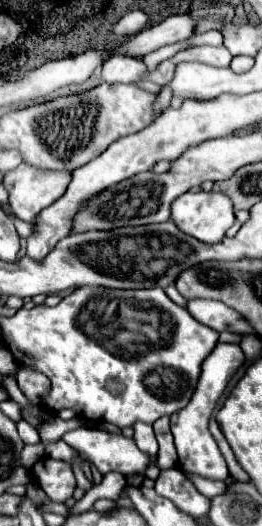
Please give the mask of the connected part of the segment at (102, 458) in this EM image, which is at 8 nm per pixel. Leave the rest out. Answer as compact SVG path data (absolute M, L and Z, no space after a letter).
M76 428L70 430L62 436L62 440L72 446L74 450L78 450L100 474L108 474L108 472L120 472L122 476L130 476L130 474L144 474L148 470L150 464L154 464L154 458L146 452L142 452L136 442L132 438L124 438L122 434L112 434L106 430L98 430L98 428Z

